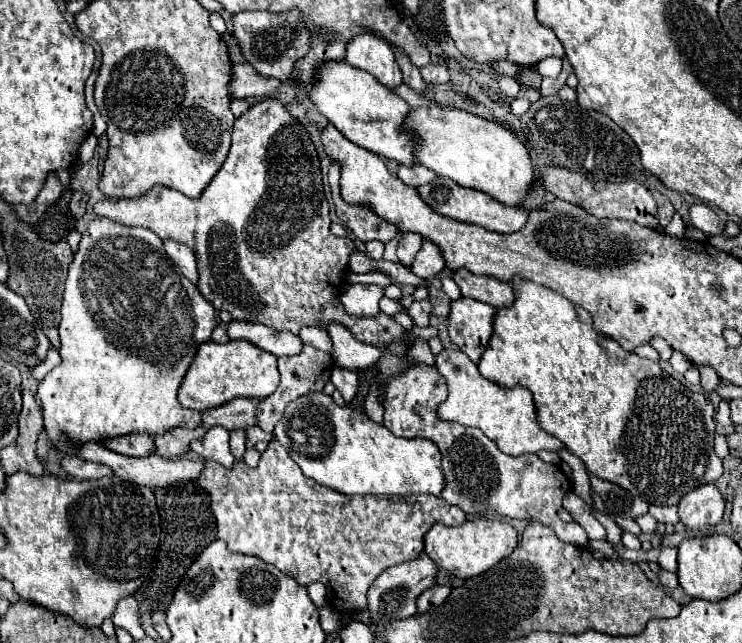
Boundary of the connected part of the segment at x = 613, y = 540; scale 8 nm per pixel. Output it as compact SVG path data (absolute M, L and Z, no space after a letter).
M595 509L595 515L597 515L597 519L601 521L601 525L605 527L606 530L606 540L607 542L611 543L611 545L617 545L621 539L621 529L609 519L609 517L605 517L605 515L601 515L597 509Z

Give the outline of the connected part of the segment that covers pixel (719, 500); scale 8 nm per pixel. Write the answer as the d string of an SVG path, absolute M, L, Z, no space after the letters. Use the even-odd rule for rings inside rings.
M701 485L679 501L679 519L689 529L717 525L725 511L725 499L715 485Z

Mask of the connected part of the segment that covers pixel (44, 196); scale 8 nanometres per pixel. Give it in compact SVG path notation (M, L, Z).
M49 173L47 175L47 179L45 179L45 183L43 183L43 189L39 191L39 195L37 195L37 203L53 203L53 201L57 201L59 199L59 195L61 195L61 181L59 181L59 177L55 175L55 173Z

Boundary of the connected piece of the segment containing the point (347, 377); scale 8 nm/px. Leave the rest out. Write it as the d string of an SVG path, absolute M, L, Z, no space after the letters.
M333 367L331 383L337 387L337 391L343 395L345 403L353 401L355 393L359 391L359 377L355 371L349 371L345 367Z

